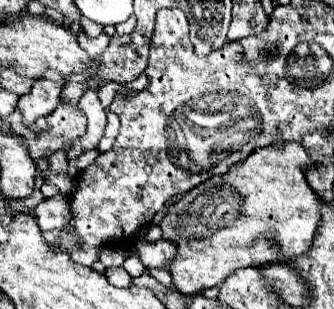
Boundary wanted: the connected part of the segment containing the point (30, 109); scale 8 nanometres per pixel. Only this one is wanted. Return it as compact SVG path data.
M37 79L31 85L27 95L19 97L17 109L23 115L23 125L29 127L39 117L47 117L59 105L59 95L63 91L63 83L53 83L49 79Z

